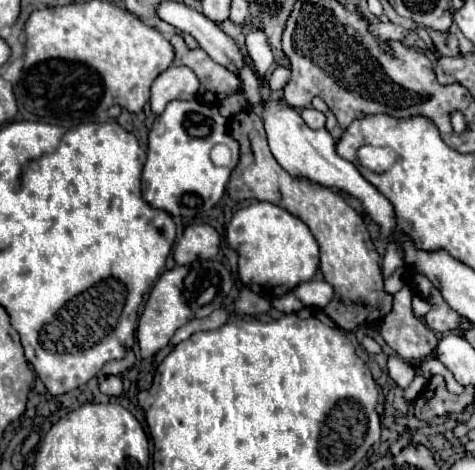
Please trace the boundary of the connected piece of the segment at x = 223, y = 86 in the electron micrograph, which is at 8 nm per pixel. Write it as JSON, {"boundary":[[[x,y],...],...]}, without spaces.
{"boundary":[[[181,35],[171,37],[171,45],[175,47],[175,65],[185,65],[201,81],[199,99],[209,105],[217,105],[227,95],[239,91],[239,77],[225,67],[217,65],[203,49],[189,49]]]}

